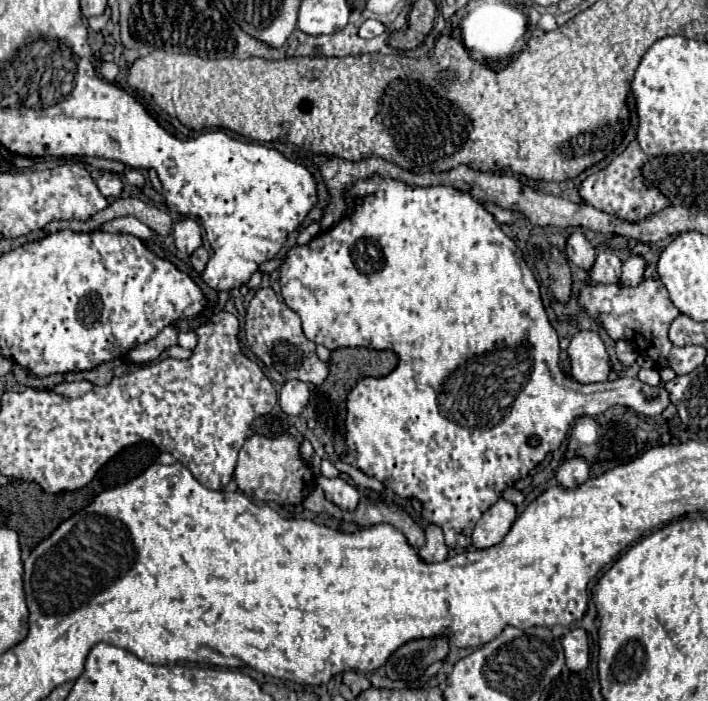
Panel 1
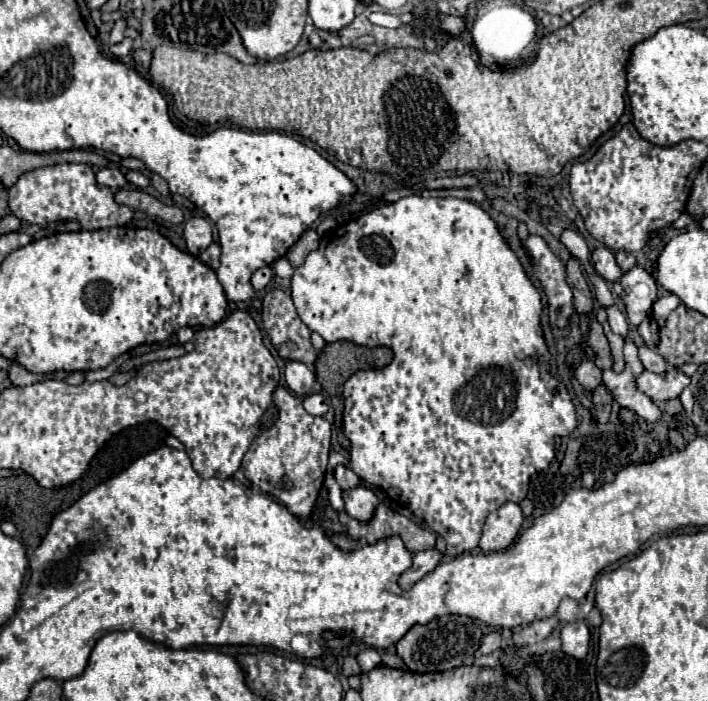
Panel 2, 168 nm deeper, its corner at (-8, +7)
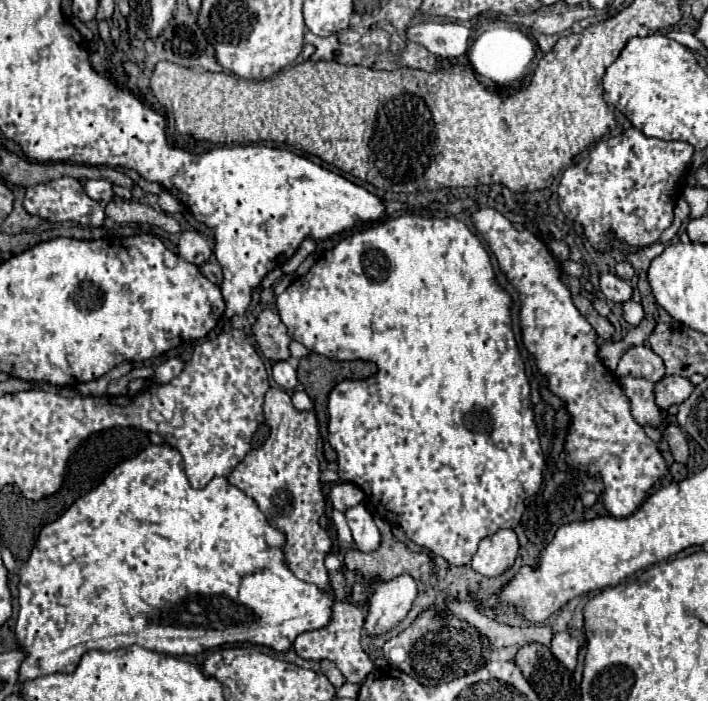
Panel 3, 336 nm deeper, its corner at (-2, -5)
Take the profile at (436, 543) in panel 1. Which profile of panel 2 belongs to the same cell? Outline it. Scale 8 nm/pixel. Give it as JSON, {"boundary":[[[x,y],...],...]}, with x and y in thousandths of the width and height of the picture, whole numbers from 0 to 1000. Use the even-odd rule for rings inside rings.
{"boundary":[[[605,782],[605,785],[596,785],[596,787],[588,787],[585,790],[585,805],[576,816],[568,819],[565,825],[565,836],[568,839],[576,839],[582,836],[588,827],[593,827],[599,819],[605,819],[607,813],[613,813],[619,807],[619,802],[624,799],[624,787],[619,782]]]}

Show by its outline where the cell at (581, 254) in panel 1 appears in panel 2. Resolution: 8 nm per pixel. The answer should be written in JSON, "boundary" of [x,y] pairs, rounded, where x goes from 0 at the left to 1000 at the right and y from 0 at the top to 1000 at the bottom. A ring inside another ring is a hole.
{"boundary":[[[842,354],[836,359],[836,379],[850,397],[856,397],[862,402],[873,402],[879,394],[879,385],[873,382],[873,377],[867,371],[867,359],[859,354]]]}

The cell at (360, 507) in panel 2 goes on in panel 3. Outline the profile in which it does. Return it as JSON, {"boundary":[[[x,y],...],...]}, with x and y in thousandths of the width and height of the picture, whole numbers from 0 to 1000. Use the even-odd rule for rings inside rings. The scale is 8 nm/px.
{"boundary":[[[511,719],[494,725],[489,730],[489,742],[492,742],[492,750],[497,756],[503,782],[508,787],[528,787],[528,785],[534,785],[537,759],[534,759],[534,753],[531,753],[523,730]]]}

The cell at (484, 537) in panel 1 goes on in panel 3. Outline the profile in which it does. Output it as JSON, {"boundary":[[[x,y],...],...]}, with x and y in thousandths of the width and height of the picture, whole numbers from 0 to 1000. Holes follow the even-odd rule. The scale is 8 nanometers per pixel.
{"boundary":[[[706,756],[678,773],[678,782],[667,796],[667,810],[681,822],[701,825],[726,807],[732,782],[734,779],[726,756]]]}

